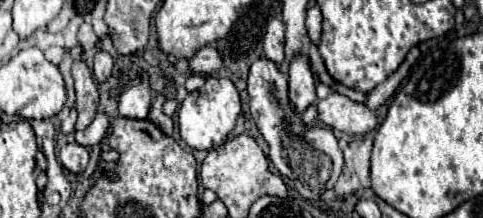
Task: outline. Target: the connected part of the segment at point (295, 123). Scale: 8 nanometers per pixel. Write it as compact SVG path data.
M260 57L252 63L248 73L248 95L250 95L250 115L270 145L272 163L278 171L292 179L300 195L308 201L318 201L324 191L330 191L342 173L342 151L338 149L338 139L330 129L306 127L294 113L288 101L286 75L278 71L276 63Z

